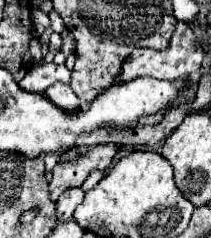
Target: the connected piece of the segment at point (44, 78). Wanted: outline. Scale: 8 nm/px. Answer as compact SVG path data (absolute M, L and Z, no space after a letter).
M35 64L29 74L25 74L25 78L19 82L19 86L23 90L29 92L45 92L49 84L59 82L63 78L63 82L71 80L71 72L67 70L67 66L57 66L57 64Z

